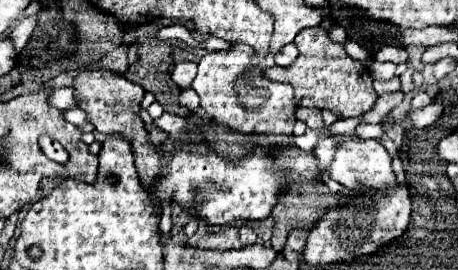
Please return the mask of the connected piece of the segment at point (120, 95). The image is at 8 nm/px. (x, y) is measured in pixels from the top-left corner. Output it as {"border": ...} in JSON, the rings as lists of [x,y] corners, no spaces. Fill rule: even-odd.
{"border":[[[96,68],[96,70],[86,70],[86,72],[88,74],[78,74],[74,78],[74,90],[76,90],[74,96],[76,96],[78,108],[82,108],[86,112],[88,122],[92,122],[98,132],[122,134],[132,142],[138,174],[140,174],[144,184],[150,184],[154,180],[154,176],[160,172],[160,166],[166,164],[166,160],[150,144],[148,132],[144,130],[144,122],[138,114],[140,98],[144,96],[142,86],[136,86],[134,82],[126,80],[124,76],[120,76],[108,68]]]}

